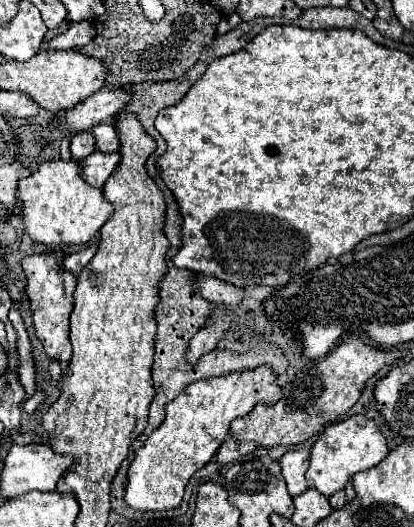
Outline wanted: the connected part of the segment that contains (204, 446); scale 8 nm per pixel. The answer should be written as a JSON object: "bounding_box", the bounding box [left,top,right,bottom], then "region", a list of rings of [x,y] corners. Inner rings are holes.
{"bounding_box":[125,366,281,510],"region":[[[269,366],[233,372],[219,378],[203,378],[189,384],[165,406],[163,424],[133,452],[127,468],[125,502],[133,510],[173,510],[181,504],[185,484],[203,468],[229,434],[229,424],[251,412],[259,402],[271,406],[281,398],[281,388]]]}

